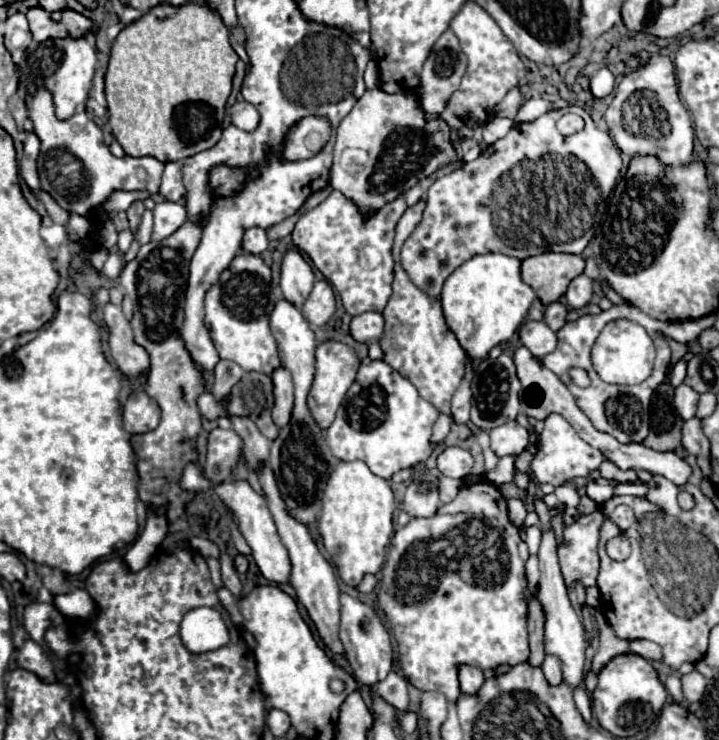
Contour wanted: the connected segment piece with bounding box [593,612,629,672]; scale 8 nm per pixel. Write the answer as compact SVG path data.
M601 612L595 614L597 624L599 624L599 650L593 658L593 672L599 672L611 658L619 656L619 654L627 654L629 652L629 642L619 638L613 628L609 626L609 622L605 620L605 616Z

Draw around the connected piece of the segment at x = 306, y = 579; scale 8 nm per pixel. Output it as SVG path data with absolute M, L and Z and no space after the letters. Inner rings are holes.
M263 468L259 472L259 482L267 494L267 504L269 504L269 510L273 514L273 520L275 520L275 526L279 530L279 536L285 544L285 548L289 550L289 558L291 558L291 566L293 566L293 572L291 572L291 586L295 588L295 594L297 594L297 600L305 606L309 618L313 620L325 648L329 648L333 654L345 654L345 648L339 640L339 612L341 612L341 604L339 604L339 586L337 586L337 580L335 580L335 574L333 574L333 568L329 566L329 562L323 558L323 554L319 552L319 548L315 546L309 530L301 524L301 522L295 522L295 518L291 518L283 506L283 500L279 498L279 490L275 486L275 478L271 474L271 468Z

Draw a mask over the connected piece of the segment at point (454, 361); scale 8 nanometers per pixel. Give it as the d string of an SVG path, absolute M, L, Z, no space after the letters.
M419 200L415 206L409 206L397 224L397 234L393 244L393 258L395 258L393 294L385 310L381 312L385 324L379 346L383 350L383 360L403 378L409 380L417 388L421 398L431 402L439 412L451 414L451 398L465 376L465 364L467 364L465 352L445 324L441 302L433 300L429 294L419 290L399 262L399 250L403 242L409 238L411 230L415 230L415 226L419 224L423 208L425 208L423 200Z

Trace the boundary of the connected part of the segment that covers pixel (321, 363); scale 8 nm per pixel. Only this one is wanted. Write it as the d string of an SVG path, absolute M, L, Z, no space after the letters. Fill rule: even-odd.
M337 340L319 342L315 356L317 356L317 372L315 372L315 380L313 380L307 402L309 402L309 410L311 410L313 418L319 422L319 426L327 428L327 426L331 426L331 422L335 418L335 410L339 408L345 392L353 384L357 368L359 368L361 362L359 362L359 358L357 358L357 354L351 346L337 342Z

